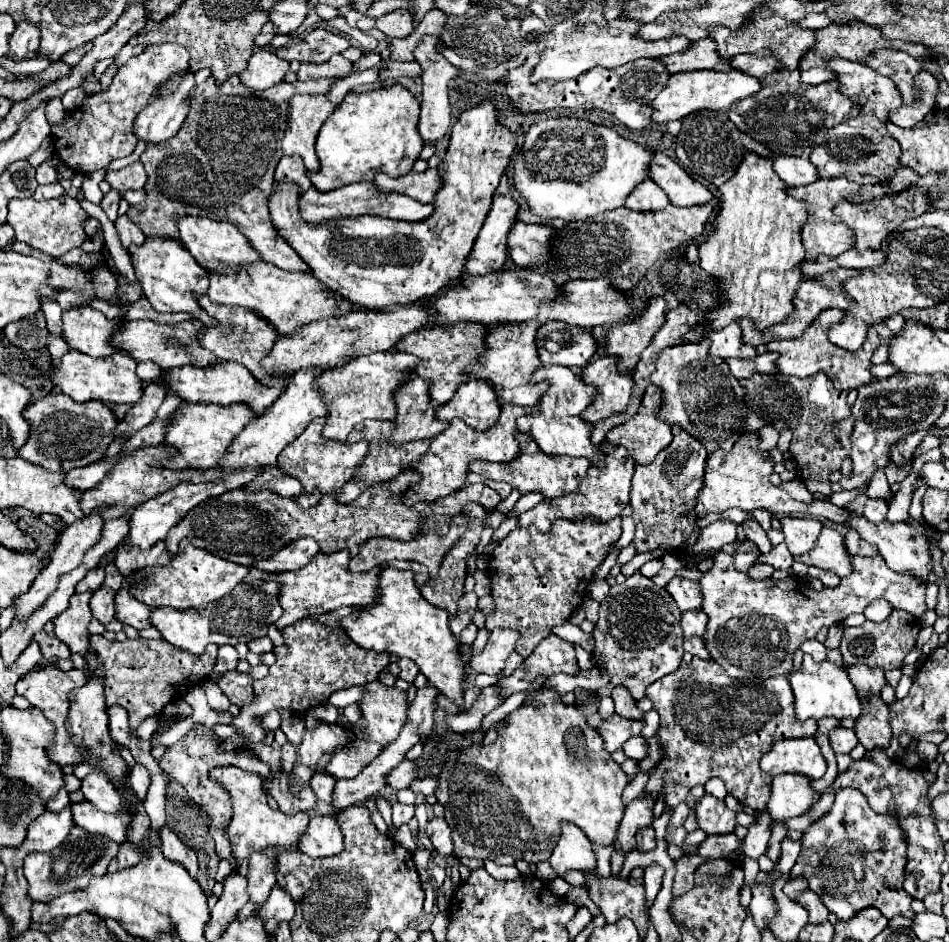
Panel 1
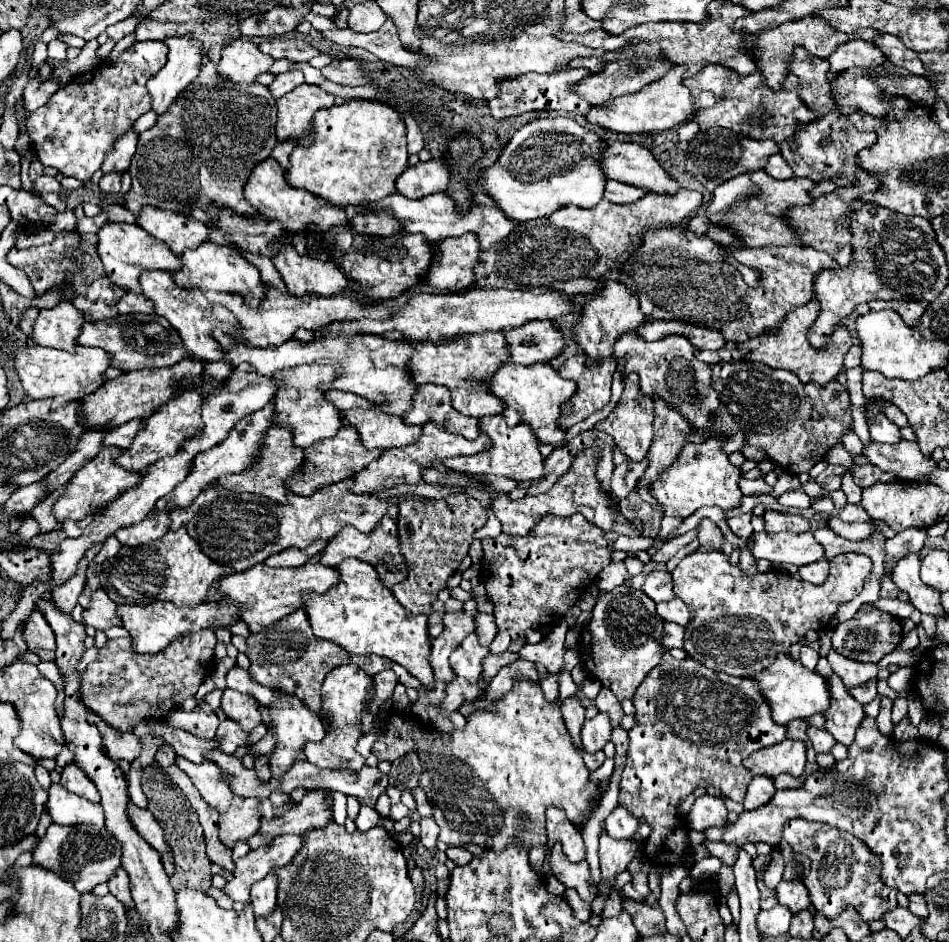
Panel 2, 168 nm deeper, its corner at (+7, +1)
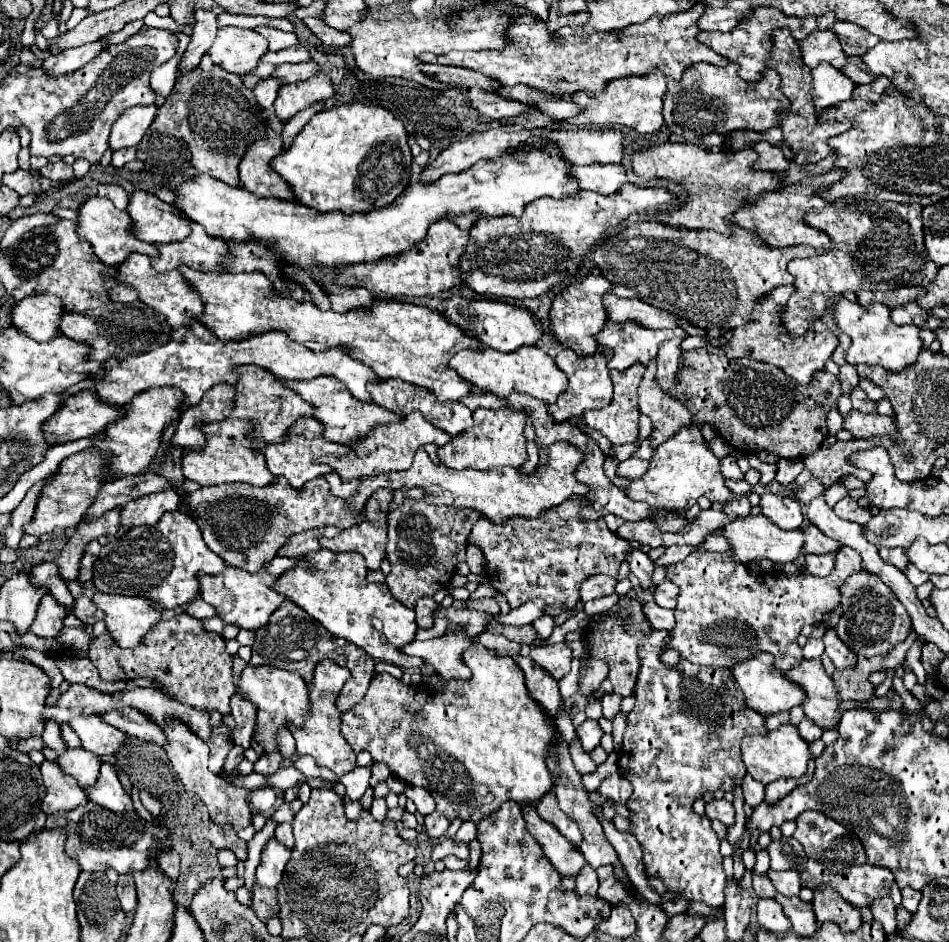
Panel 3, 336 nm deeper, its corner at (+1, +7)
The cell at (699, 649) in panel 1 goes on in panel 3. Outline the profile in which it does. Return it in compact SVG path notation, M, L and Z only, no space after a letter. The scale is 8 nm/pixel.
M631 573L629 574L629 580L637 593L646 601L646 603L644 603L644 613L646 613L646 617L650 619L652 627L654 627L654 629L672 631L672 625L676 625L674 611L668 611L668 609L658 607L658 605L656 605L656 601L654 601L653 594L649 592L649 590L640 589L641 586L638 578Z

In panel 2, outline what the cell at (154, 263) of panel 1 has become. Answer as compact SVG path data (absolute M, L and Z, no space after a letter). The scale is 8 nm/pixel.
M108 221L100 227L100 231L96 235L98 235L96 249L104 263L108 279L118 285L124 285L132 293L142 293L140 283L138 283L138 275L142 271L160 269L160 271L174 273L178 269L180 259L170 251L170 247L166 247L166 243L154 239L152 235L146 235L146 231L142 231L142 227L138 227L136 223L128 225L128 223L110 223Z

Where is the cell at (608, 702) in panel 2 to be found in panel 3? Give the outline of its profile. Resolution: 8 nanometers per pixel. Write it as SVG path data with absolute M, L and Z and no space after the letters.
M608 693L608 695L604 695L600 701L602 701L602 707L604 707L604 717L606 717L606 719L614 719L614 715L620 711L620 701L622 701L622 697L616 695L616 693Z

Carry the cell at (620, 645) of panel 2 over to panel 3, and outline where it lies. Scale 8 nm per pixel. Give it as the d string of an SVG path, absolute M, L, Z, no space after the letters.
M620 597L620 601L608 611L604 619L600 619L588 633L586 641L590 645L590 655L604 661L610 667L608 679L614 685L614 691L622 697L630 697L636 687L636 677L640 673L640 657L638 657L638 647L640 639L648 637L652 633L652 625L648 617L642 611L642 603L630 597Z

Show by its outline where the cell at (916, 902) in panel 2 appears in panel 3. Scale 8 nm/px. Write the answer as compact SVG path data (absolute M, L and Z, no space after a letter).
M904 887L902 889L902 905L904 905L904 909L910 911L910 913L916 913L918 903L920 903L920 897L922 897L920 891L916 891L912 887Z

